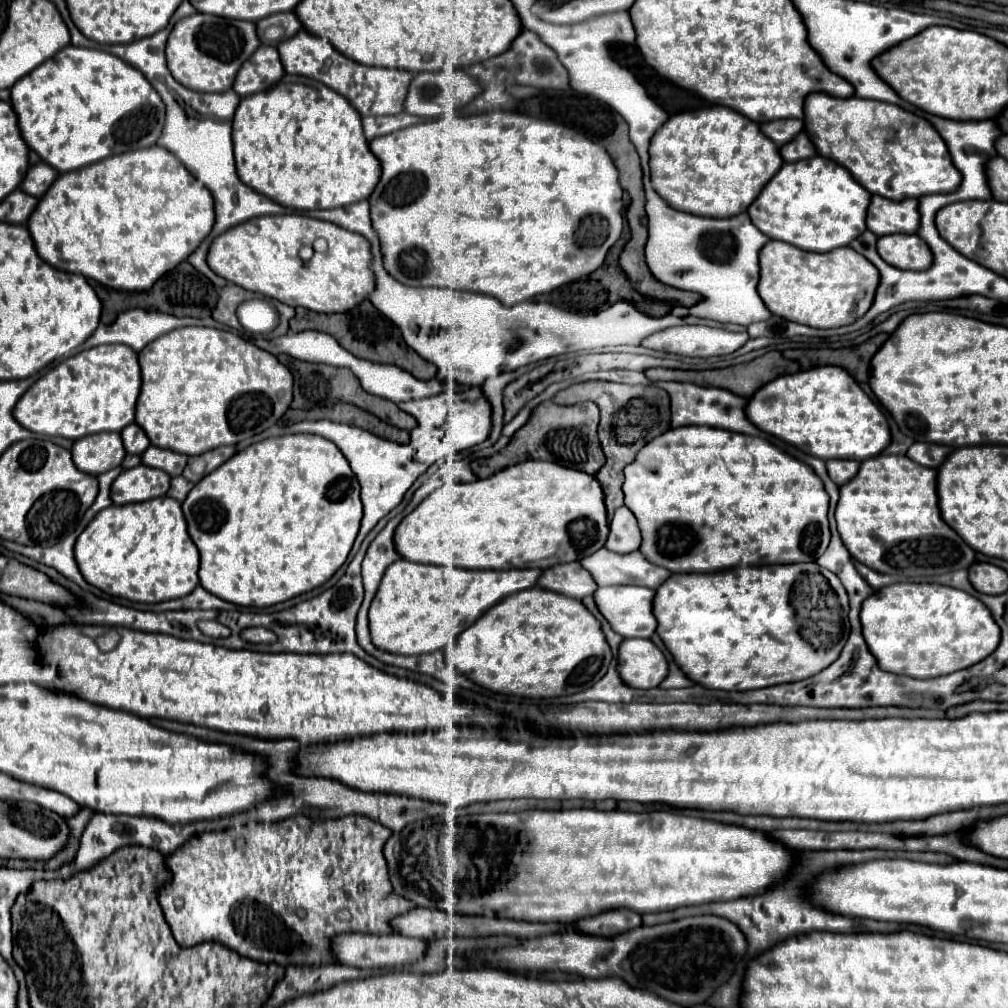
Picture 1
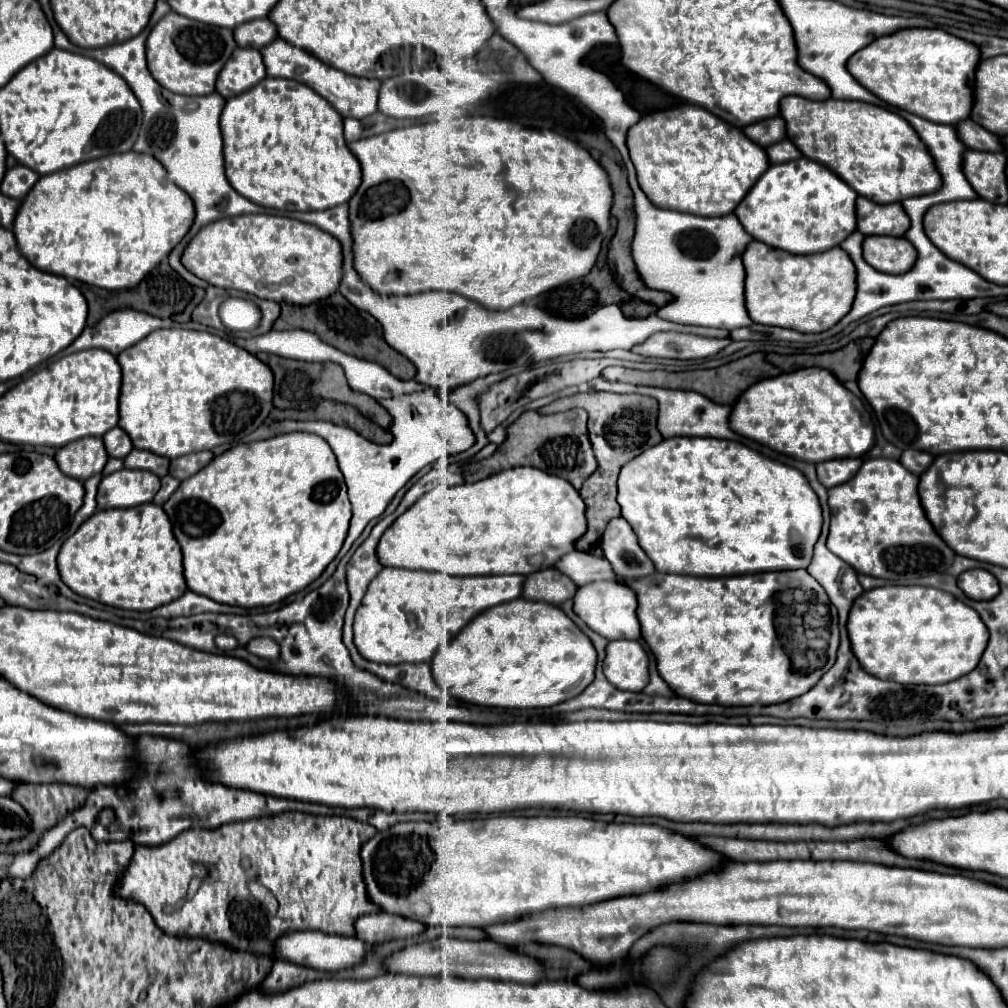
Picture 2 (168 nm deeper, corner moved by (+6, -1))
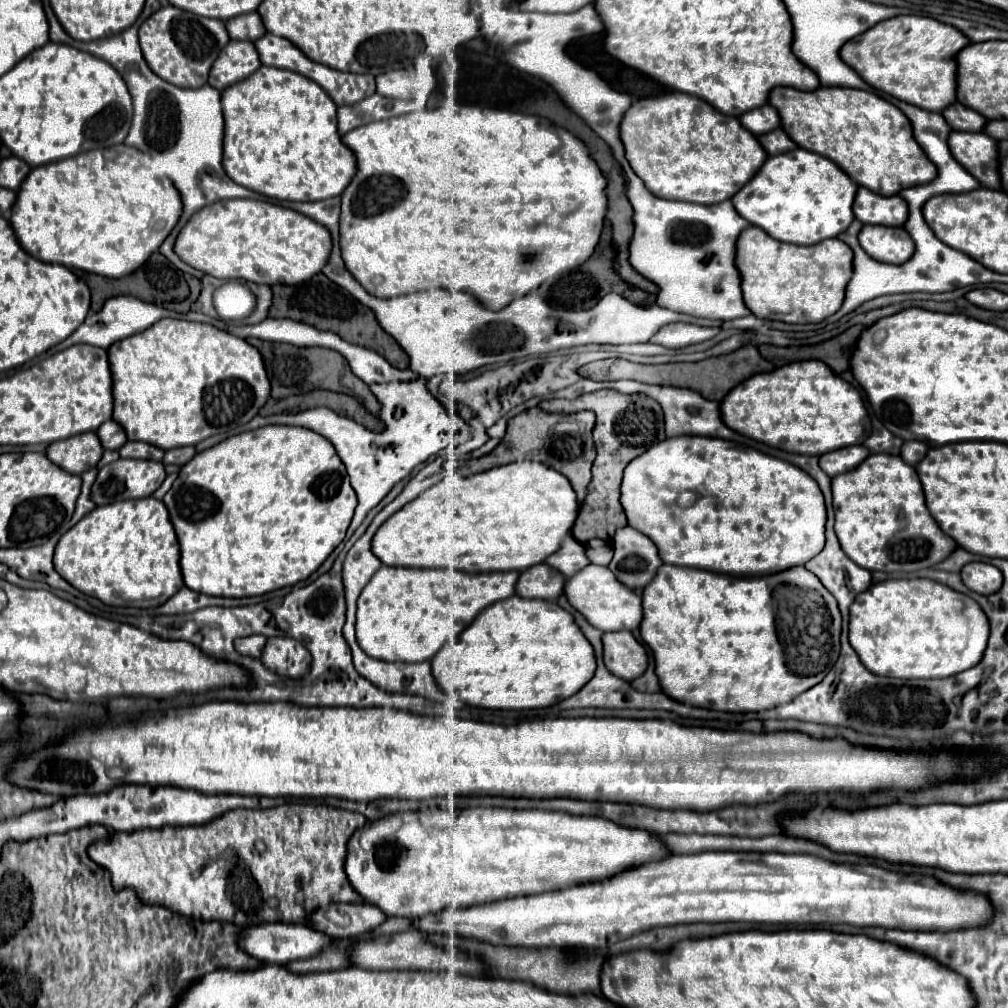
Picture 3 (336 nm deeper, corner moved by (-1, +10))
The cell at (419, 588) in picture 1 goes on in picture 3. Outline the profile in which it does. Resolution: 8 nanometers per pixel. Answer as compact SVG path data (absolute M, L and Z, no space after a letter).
M381 566L357 600L357 642L365 654L387 662L423 662L431 660L439 648L451 638L459 636L473 618L489 604L515 594L519 572L481 572L467 574L461 570L431 570L431 568L401 568Z

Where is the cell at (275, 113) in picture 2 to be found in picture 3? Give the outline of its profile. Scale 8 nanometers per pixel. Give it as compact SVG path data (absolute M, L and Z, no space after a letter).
M261 66L257 72L253 72L253 76L229 86L223 90L221 94L221 102L223 102L223 116L225 116L225 138L223 138L223 168L227 172L227 176L231 180L235 180L237 184L259 192L263 196L275 198L275 200L291 200L291 202L313 202L313 200L325 200L325 198L333 198L333 196L341 196L341 192L351 184L353 176L357 174L357 164L355 164L355 154L343 144L339 132L337 132L337 106L333 104L333 100L329 98L329 94L325 94L325 90L321 86L317 86L317 82L291 72L291 70L281 70L281 68L271 68L271 66Z

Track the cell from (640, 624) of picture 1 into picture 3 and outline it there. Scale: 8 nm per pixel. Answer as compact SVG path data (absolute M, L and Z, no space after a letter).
M589 564L581 572L577 572L573 578L567 580L565 596L569 598L571 606L577 608L587 618L587 622L591 626L595 626L603 632L635 630L635 628L639 628L639 624L643 620L641 596L637 592L633 592L631 588L625 588L625 584L621 584L617 580L617 576L613 576L613 572L609 572L607 566Z

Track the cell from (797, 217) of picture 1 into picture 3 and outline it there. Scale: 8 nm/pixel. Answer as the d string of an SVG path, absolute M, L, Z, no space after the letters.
M795 148L785 154L769 156L753 180L749 180L731 202L745 220L763 228L775 240L809 246L827 238L837 238L849 228L855 220L853 200L857 188L859 186L853 184L837 164L825 160L825 156Z

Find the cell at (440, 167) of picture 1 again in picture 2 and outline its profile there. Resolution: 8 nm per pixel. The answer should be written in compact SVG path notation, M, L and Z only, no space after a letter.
M466 115L372 135L348 143L348 149L362 167L362 183L348 201L354 269L378 295L442 289L460 293L490 311L506 311L588 275L610 227L608 175L584 147L556 131Z

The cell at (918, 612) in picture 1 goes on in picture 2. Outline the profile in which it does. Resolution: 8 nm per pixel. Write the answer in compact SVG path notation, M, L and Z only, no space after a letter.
M886 585L862 593L850 609L848 633L852 653L858 657L862 669L880 679L894 677L896 683L904 685L940 685L954 681L978 665L988 643L986 625L978 619L978 613L972 607L946 591L920 585Z

